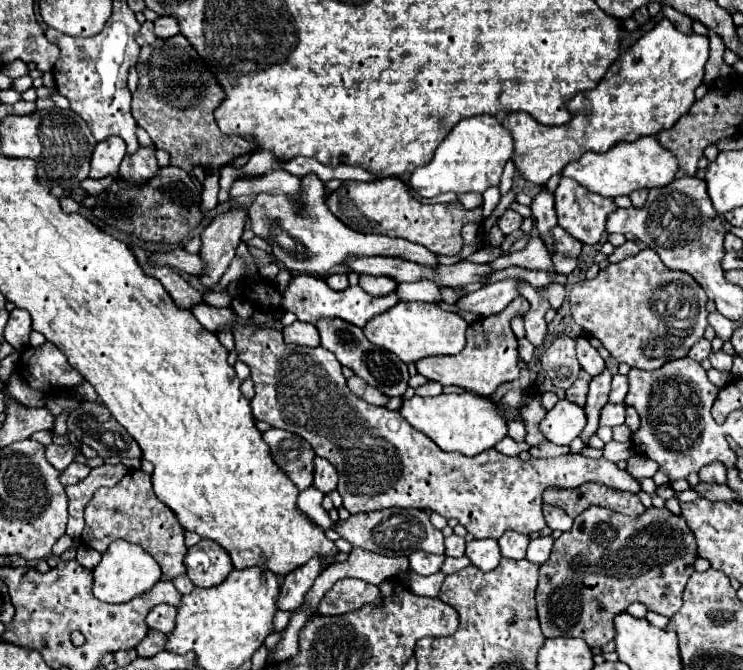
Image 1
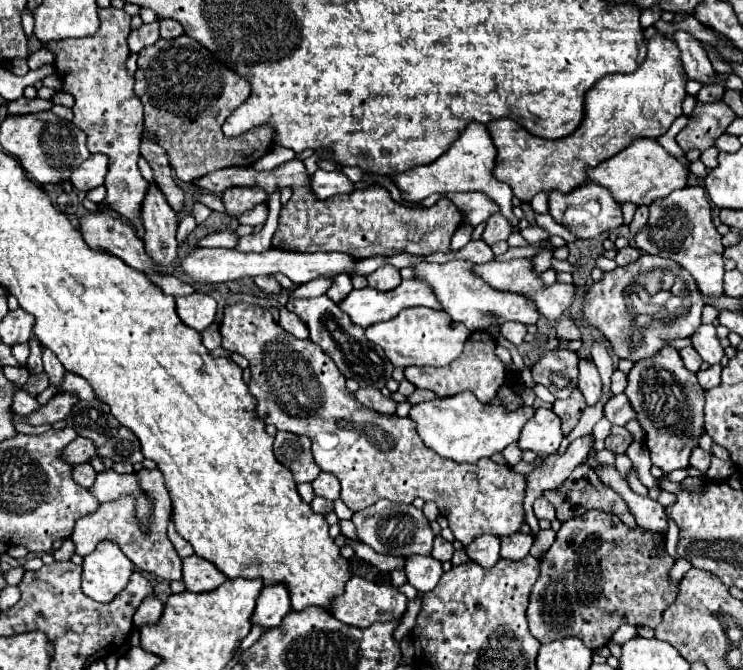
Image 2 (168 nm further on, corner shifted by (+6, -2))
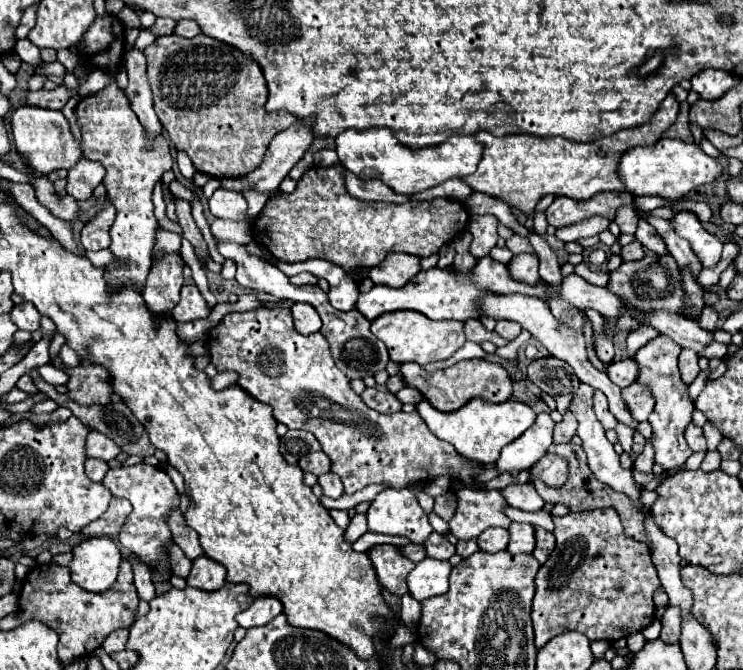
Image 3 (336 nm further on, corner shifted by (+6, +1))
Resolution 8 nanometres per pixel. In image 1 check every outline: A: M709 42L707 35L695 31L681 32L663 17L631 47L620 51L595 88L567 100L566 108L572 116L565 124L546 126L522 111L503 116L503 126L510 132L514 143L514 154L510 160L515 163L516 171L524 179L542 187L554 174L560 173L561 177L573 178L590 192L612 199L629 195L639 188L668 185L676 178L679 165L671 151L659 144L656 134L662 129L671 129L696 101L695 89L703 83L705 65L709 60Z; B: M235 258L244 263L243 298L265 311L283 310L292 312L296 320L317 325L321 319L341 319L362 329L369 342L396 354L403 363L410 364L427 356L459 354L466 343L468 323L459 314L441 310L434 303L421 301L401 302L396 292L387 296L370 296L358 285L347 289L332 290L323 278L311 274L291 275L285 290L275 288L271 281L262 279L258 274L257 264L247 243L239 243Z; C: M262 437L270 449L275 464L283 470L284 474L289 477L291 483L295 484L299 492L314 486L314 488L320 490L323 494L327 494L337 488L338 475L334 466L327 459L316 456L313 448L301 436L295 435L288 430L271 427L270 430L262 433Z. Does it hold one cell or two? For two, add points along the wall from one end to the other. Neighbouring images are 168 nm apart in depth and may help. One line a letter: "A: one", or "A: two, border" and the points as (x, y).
A: two, border (655, 136), (643, 135), (631, 141), (623, 140), (604, 151), (587, 150), (559, 172)
B: two, border (399, 302), (393, 307), (373, 315), (362, 328)
C: two, border (315, 454), (312, 458), (312, 485)

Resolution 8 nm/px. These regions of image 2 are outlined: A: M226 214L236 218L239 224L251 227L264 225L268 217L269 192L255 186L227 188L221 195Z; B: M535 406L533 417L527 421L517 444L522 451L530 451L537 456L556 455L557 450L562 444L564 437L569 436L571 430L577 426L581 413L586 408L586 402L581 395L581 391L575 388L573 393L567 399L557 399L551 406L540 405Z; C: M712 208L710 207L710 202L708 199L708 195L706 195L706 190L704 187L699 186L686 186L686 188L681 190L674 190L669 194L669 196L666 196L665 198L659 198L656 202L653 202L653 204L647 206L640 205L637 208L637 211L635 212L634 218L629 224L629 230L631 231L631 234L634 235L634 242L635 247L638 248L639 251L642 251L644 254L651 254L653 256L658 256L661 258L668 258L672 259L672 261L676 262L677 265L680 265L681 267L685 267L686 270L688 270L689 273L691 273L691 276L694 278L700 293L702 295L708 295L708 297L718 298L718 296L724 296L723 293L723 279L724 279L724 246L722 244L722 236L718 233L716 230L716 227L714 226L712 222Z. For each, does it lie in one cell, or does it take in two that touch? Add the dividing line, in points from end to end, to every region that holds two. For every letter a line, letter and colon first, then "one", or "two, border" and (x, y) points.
A: two, border (266, 203), (257, 203), (250, 209), (239, 213), (236, 217)
B: two, border (552, 407), (552, 411), (560, 419), (560, 430), (563, 437)
C: two, border (648, 207), (647, 221), (634, 235)

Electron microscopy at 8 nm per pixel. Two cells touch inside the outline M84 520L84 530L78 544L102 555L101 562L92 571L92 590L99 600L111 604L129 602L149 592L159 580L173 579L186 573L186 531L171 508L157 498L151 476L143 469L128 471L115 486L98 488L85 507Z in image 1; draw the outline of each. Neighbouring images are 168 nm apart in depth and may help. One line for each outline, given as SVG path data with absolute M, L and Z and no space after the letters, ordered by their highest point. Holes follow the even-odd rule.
M143 469L128 471L115 486L98 488L85 507L84 520L84 530L78 544L100 552L102 555L110 547L111 542L121 539L138 545L147 554L150 554L161 567L163 578L173 579L186 573L185 561L188 550L185 545L186 531L171 508L157 498L151 476L146 474Z
M119 539L111 542L110 547L102 554L101 562L93 568L92 579L92 590L96 598L111 604L121 604L149 592L163 579L163 575L161 567L150 554L132 542Z

